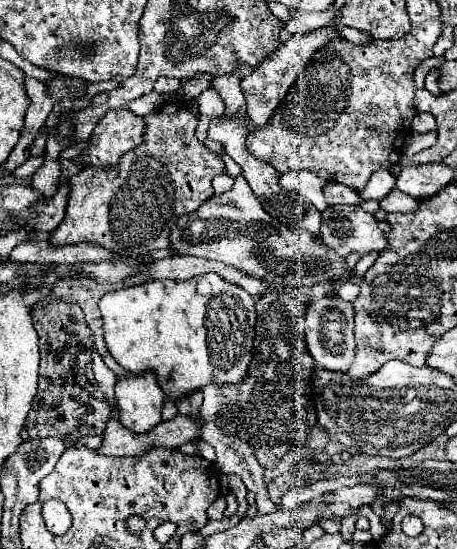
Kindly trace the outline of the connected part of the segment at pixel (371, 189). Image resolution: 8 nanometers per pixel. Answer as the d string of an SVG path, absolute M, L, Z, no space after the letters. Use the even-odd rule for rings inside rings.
M377 170L373 172L371 180L367 182L367 188L363 188L361 198L363 200L381 200L395 188L395 176L389 170Z

